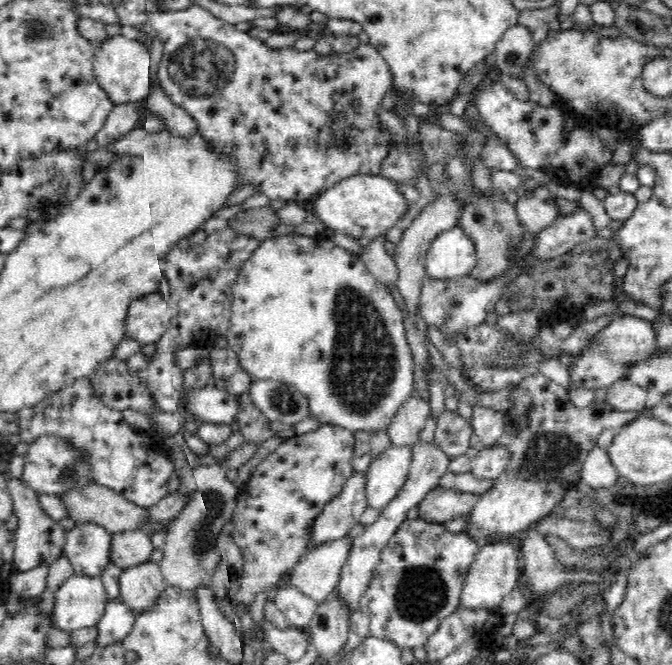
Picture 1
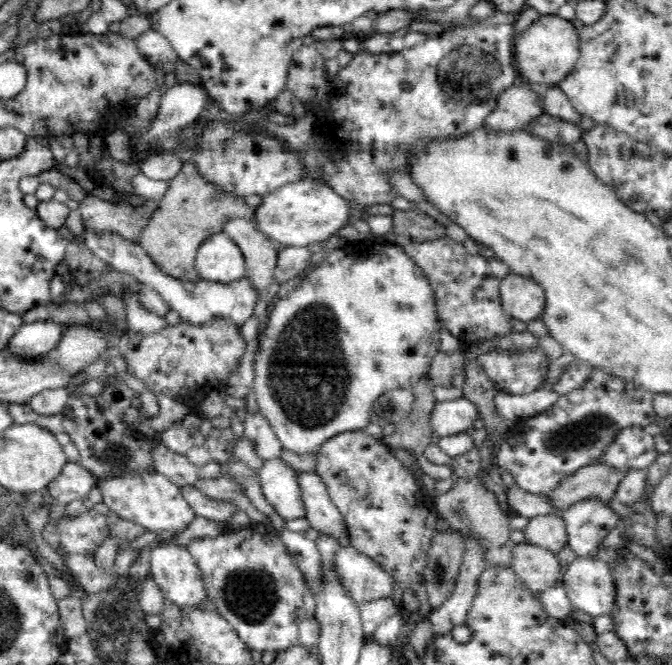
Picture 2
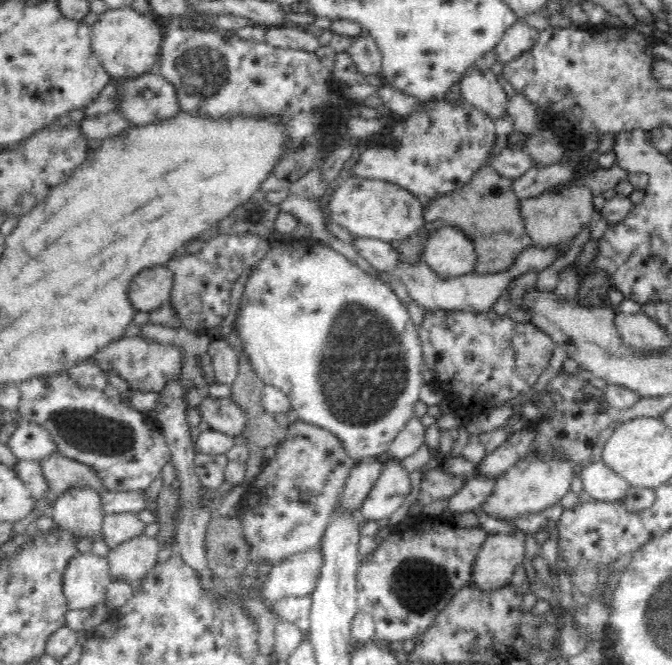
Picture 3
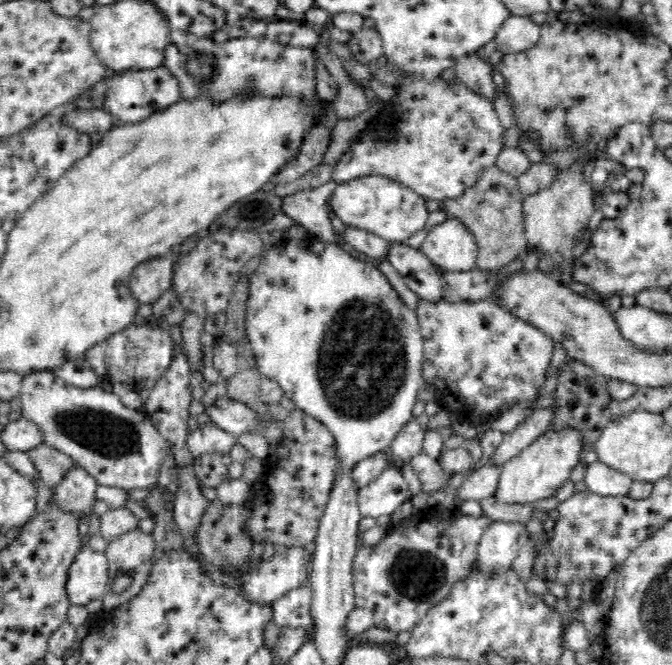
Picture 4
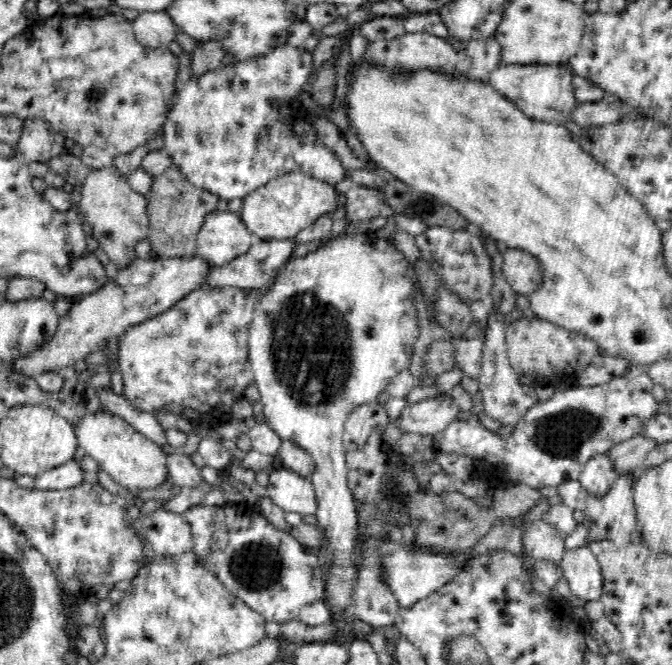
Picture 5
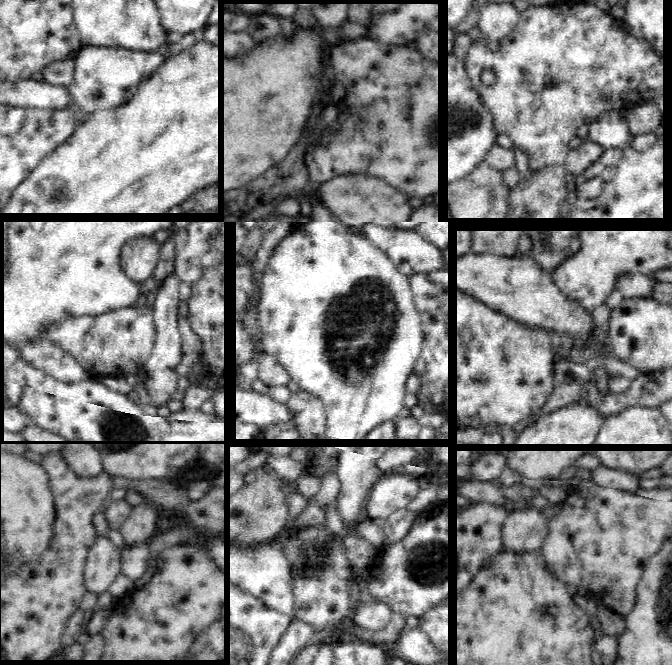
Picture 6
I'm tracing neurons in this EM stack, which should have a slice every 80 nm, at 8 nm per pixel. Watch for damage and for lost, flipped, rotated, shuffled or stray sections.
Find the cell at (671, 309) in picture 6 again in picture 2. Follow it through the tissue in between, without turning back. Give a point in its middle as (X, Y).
(33, 342)

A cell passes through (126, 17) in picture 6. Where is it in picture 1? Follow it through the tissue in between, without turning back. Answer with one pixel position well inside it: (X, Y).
(121, 68)

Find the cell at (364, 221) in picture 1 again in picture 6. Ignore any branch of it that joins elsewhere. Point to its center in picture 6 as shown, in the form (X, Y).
(367, 207)

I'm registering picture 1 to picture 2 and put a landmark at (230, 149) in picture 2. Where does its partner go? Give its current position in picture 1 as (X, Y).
(439, 138)

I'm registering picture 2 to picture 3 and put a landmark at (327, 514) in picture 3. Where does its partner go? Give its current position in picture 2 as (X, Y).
(344, 514)

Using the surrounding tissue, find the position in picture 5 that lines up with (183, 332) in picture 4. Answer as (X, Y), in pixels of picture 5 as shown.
(488, 332)

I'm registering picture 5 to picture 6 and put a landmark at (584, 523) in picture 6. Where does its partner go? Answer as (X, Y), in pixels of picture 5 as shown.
(106, 514)

